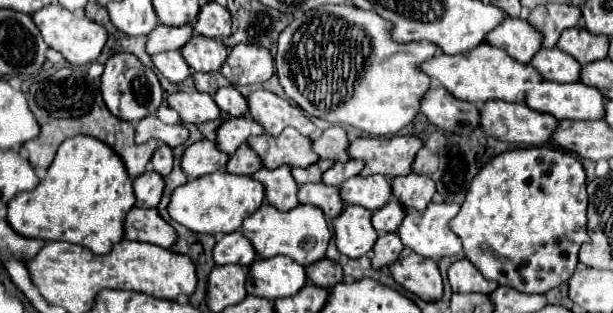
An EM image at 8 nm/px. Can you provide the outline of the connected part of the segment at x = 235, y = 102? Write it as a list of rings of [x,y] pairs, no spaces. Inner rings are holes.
[[[222,87],[216,91],[214,95],[216,105],[220,107],[222,113],[228,113],[232,117],[240,117],[240,115],[248,115],[248,103],[246,99],[234,89],[234,87]]]

